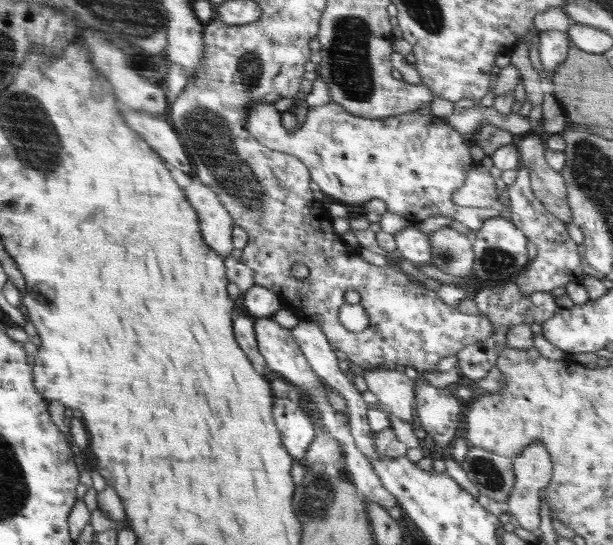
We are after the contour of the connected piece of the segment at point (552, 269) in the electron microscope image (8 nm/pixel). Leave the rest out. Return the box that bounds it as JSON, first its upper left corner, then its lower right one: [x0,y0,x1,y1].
[506,165,590,296]

